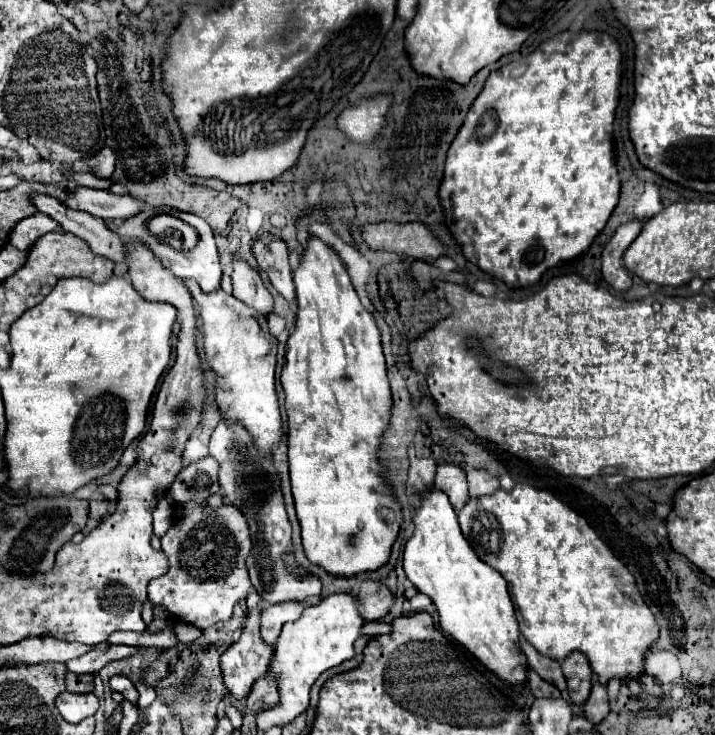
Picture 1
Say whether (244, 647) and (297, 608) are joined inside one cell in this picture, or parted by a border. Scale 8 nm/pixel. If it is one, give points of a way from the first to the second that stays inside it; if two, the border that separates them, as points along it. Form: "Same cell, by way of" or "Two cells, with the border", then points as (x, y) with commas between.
Two cells, with the border (264, 604), (261, 618), (261, 634), (262, 637), (266, 640), (266, 643), (275, 646)

